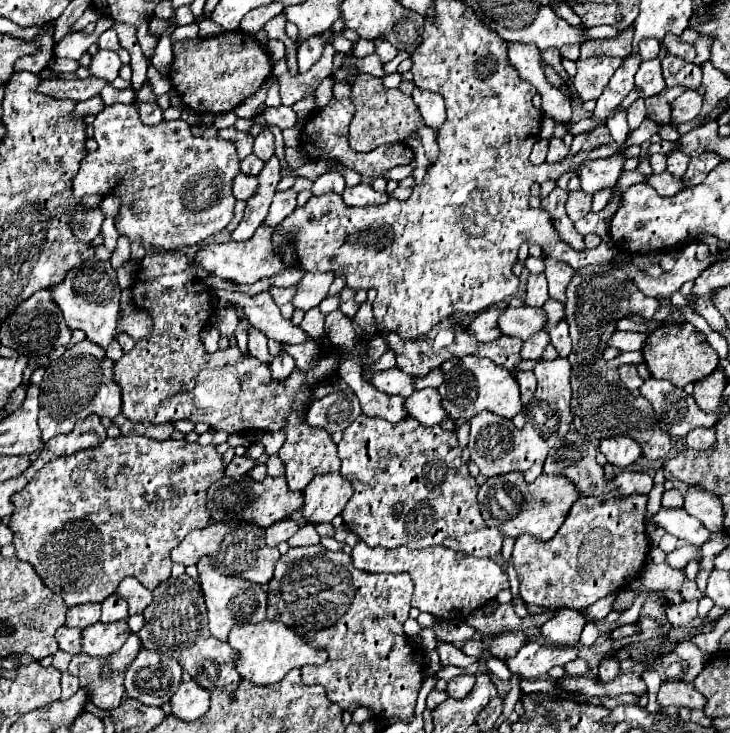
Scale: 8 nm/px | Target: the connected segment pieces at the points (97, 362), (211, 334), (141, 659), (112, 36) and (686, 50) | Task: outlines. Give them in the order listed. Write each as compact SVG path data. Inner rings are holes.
M80 342L74 348L66 350L56 362L50 362L44 374L44 380L40 384L40 418L38 418L38 426L42 430L42 440L48 442L50 438L58 436L58 434L66 434L72 430L72 426L80 420L86 418L88 414L96 414L96 416L108 416L110 420L116 418L122 412L122 398L120 398L120 386L116 386L116 382L112 380L112 366L114 362L106 358L104 348L92 344L92 342Z
M208 326L204 332L202 332L202 342L206 346L206 352L216 352L218 350L218 338L220 338L220 332L212 326Z
M140 646L138 656L130 662L124 688L126 696L144 706L162 706L178 690L182 682L182 668L174 658L160 656L156 650Z
M114 28L106 30L106 32L98 38L98 48L100 48L100 50L106 48L106 50L114 50L114 52L120 50L120 42L118 42L118 36L116 36L116 30L114 30Z
M666 34L664 44L666 44L666 48L668 48L668 52L670 52L670 54L674 54L674 56L678 56L678 58L684 58L686 62L694 62L694 56L696 56L694 46L692 46L692 44L682 42L682 40L680 40L680 36Z

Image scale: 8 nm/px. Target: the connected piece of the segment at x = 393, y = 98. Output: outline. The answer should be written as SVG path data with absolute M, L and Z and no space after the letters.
M350 74L348 76L352 82L352 102L356 106L356 116L350 124L350 134L348 134L348 144L354 152L370 152L376 150L382 144L388 142L404 142L412 134L416 134L418 126L422 126L422 116L418 108L414 106L414 100L406 94L402 94L398 88L388 90L382 84L382 78L374 78L370 74Z

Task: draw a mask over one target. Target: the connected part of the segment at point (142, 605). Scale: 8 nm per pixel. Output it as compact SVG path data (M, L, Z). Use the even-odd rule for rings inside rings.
M128 576L120 582L118 590L116 590L126 602L128 602L128 608L130 608L130 614L142 614L148 604L152 602L152 592L148 588L144 588L136 578Z

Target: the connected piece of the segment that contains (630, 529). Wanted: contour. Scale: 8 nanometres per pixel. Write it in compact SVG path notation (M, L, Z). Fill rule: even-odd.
M630 494L630 496L582 496L574 502L564 526L548 542L540 542L530 534L516 538L512 560L516 564L520 580L520 596L526 604L542 608L588 608L596 600L604 598L614 588L626 588L646 566L650 552L650 542L644 528L644 508L648 496Z

